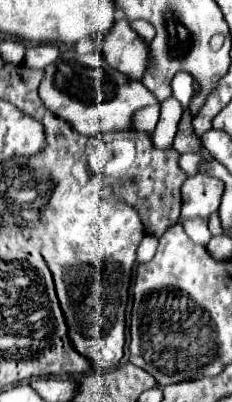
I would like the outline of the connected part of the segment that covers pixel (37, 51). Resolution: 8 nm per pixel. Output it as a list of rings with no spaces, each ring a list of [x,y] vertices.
[[[29,45],[25,51],[25,67],[31,69],[45,69],[49,63],[53,63],[59,57],[59,47],[55,45]]]

